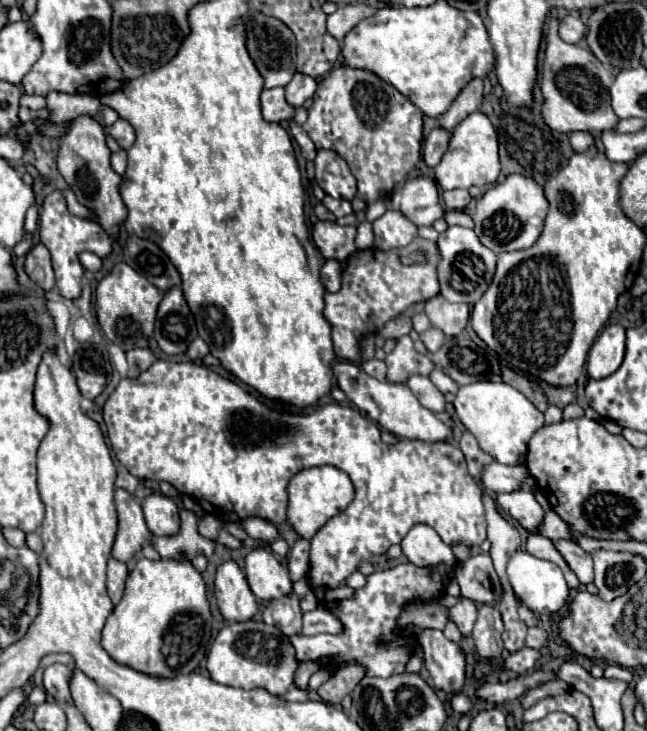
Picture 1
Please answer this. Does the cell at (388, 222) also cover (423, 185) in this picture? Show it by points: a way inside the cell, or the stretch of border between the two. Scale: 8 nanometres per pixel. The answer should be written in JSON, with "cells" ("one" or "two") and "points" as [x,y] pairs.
{"cells":"two","points":[[388,209],[399,210],[400,212],[402,212],[402,214],[406,215],[406,218],[409,218],[417,227],[419,227]]}

